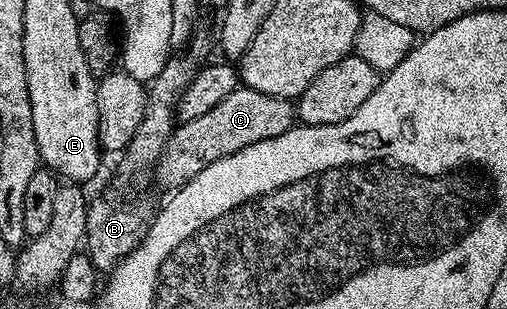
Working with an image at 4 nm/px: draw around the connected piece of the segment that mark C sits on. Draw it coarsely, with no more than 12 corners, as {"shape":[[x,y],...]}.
{"shape":[[237,88],[176,124],[159,181],[183,185],[209,163],[293,128],[288,98]]}

